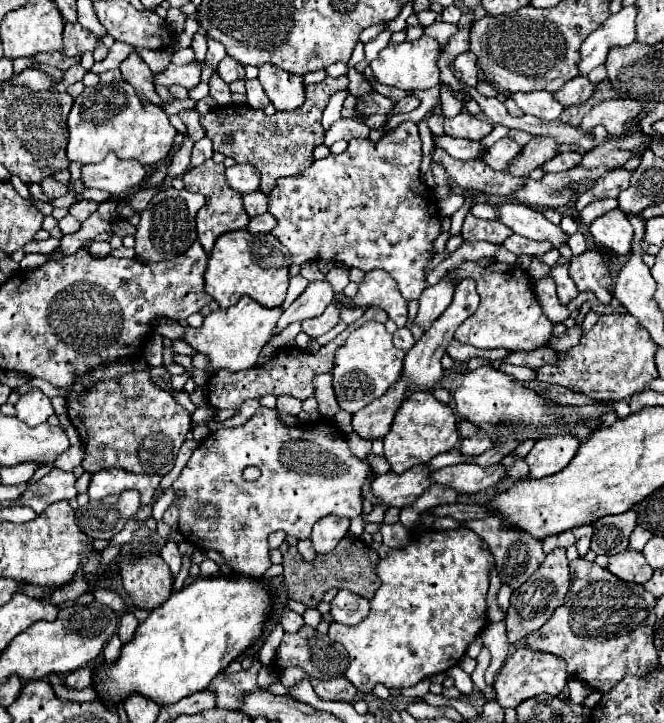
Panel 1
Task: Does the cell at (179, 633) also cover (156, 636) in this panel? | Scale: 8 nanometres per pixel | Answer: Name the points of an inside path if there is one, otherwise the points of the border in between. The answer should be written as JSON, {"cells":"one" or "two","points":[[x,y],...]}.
{"cells":"one","points":[[167,636]]}

